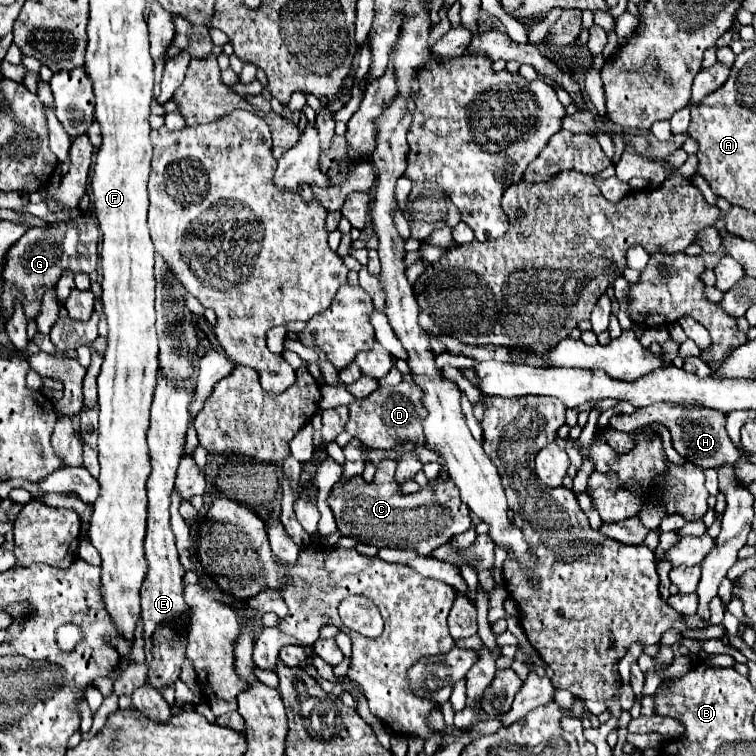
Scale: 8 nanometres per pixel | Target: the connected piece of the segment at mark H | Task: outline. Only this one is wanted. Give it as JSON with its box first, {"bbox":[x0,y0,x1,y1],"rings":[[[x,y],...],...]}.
{"bbox":[610,403,740,469],"rings":[[[654,403],[648,405],[644,409],[634,411],[632,415],[616,415],[610,419],[610,425],[618,431],[630,433],[634,429],[642,429],[646,425],[652,423],[660,423],[664,427],[668,427],[668,431],[672,433],[672,445],[674,449],[686,457],[690,463],[702,467],[702,469],[718,469],[726,463],[734,463],[740,459],[738,449],[734,447],[734,443],[730,441],[730,437],[726,435],[726,415],[720,415],[714,409],[702,409],[702,407],[680,407],[680,405],[668,405],[668,403]]]}

